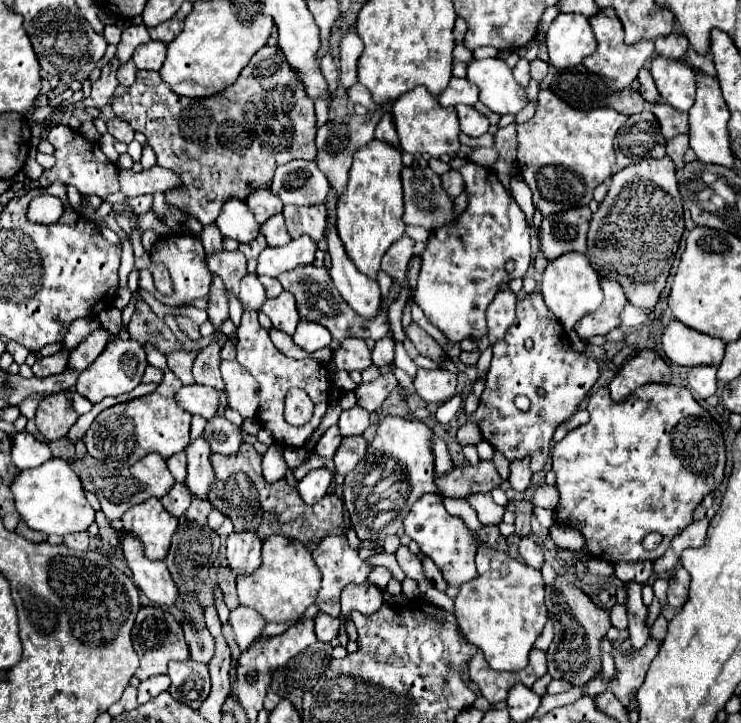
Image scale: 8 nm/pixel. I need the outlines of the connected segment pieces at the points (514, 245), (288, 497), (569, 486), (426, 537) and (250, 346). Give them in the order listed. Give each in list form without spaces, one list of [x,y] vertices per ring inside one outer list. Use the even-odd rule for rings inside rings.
[[[463,157],[453,159],[451,167],[461,171],[465,179],[469,207],[457,223],[437,229],[427,243],[415,301],[449,341],[459,343],[463,339],[481,339],[487,333],[485,311],[499,287],[509,281],[509,273],[505,271],[509,259],[515,259],[515,273],[511,277],[525,277],[531,259],[531,231],[525,213],[505,191],[493,169],[485,169]]]
[[[243,443],[233,455],[211,455],[211,463],[217,475],[213,491],[209,491],[209,501],[215,509],[229,515],[237,529],[249,527],[249,531],[257,531],[261,539],[267,539],[269,535],[285,535],[305,543],[309,551],[313,551],[323,537],[345,533],[343,501],[335,493],[327,493],[315,505],[305,505],[299,493],[289,487],[285,479],[267,483],[261,475],[261,455],[253,445]]]
[[[653,383],[653,387],[641,387],[641,391],[633,393],[633,399],[629,399],[629,403],[613,403],[609,397],[609,387],[599,387],[593,391],[593,395],[589,397],[587,403],[587,411],[591,415],[589,423],[573,429],[569,435],[565,435],[565,439],[561,439],[559,443],[555,443],[553,447],[553,471],[557,475],[557,489],[559,489],[559,505],[557,505],[557,521],[565,523],[569,527],[575,527],[577,531],[581,531],[581,535],[585,537],[585,549],[591,557],[603,559],[611,565],[615,563],[623,563],[623,561],[655,561],[657,557],[661,557],[665,553],[665,549],[669,547],[671,539],[675,535],[679,535],[689,523],[693,523],[693,511],[695,507],[703,501],[705,495],[709,495],[711,491],[715,491],[719,487],[719,483],[723,481],[723,471],[725,471],[725,439],[721,443],[721,427],[719,423],[693,399],[691,391],[685,387],[677,387],[677,385],[669,385],[669,387],[661,387],[657,383]],[[647,533],[661,533],[663,541],[659,543],[657,549],[647,551],[643,549],[643,537]]]
[[[423,495],[411,507],[407,517],[403,519],[403,529],[415,543],[419,543],[421,553],[431,557],[437,563],[445,581],[449,585],[455,585],[455,587],[461,587],[463,583],[471,581],[477,575],[477,569],[475,569],[475,553],[477,553],[475,539],[483,539],[491,547],[507,551],[507,541],[499,535],[499,529],[495,525],[487,525],[481,531],[471,531],[459,517],[453,517],[445,511],[439,495]]]
[[[245,311],[241,317],[241,323],[237,327],[237,361],[259,381],[259,397],[261,397],[261,405],[259,405],[259,413],[257,419],[261,421],[261,427],[267,429],[275,443],[281,447],[303,447],[309,437],[313,435],[313,431],[319,427],[329,401],[327,401],[327,391],[331,393],[331,381],[327,381],[327,373],[329,369],[315,361],[315,359],[289,359],[285,357],[269,339],[267,329],[263,329],[257,321],[257,313],[255,311]],[[291,387],[301,387],[303,391],[307,391],[307,395],[311,397],[311,401],[315,403],[315,413],[313,419],[301,427],[293,427],[285,421],[283,417],[283,407],[285,407],[285,395]]]

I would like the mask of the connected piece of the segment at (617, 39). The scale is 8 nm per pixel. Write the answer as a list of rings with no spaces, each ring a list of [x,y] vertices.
[[[609,7],[607,9],[601,9],[589,21],[591,21],[591,27],[595,31],[595,37],[597,37],[597,43],[599,45],[597,45],[597,51],[583,61],[583,65],[589,67],[589,71],[593,71],[593,73],[609,79],[611,83],[615,83],[617,89],[629,87],[637,79],[639,69],[643,69],[645,63],[651,59],[651,55],[655,51],[653,41],[639,41],[635,45],[627,45],[623,41],[623,25],[621,25],[617,13],[613,9],[609,9]]]

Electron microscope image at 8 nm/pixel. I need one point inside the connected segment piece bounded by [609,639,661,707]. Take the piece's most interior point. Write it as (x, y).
(631, 669)

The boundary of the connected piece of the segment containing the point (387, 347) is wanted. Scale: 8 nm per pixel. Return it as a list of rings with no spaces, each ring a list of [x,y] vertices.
[[[391,337],[379,339],[373,347],[373,363],[377,367],[385,367],[393,363],[393,351],[395,351],[395,343],[391,341]]]

